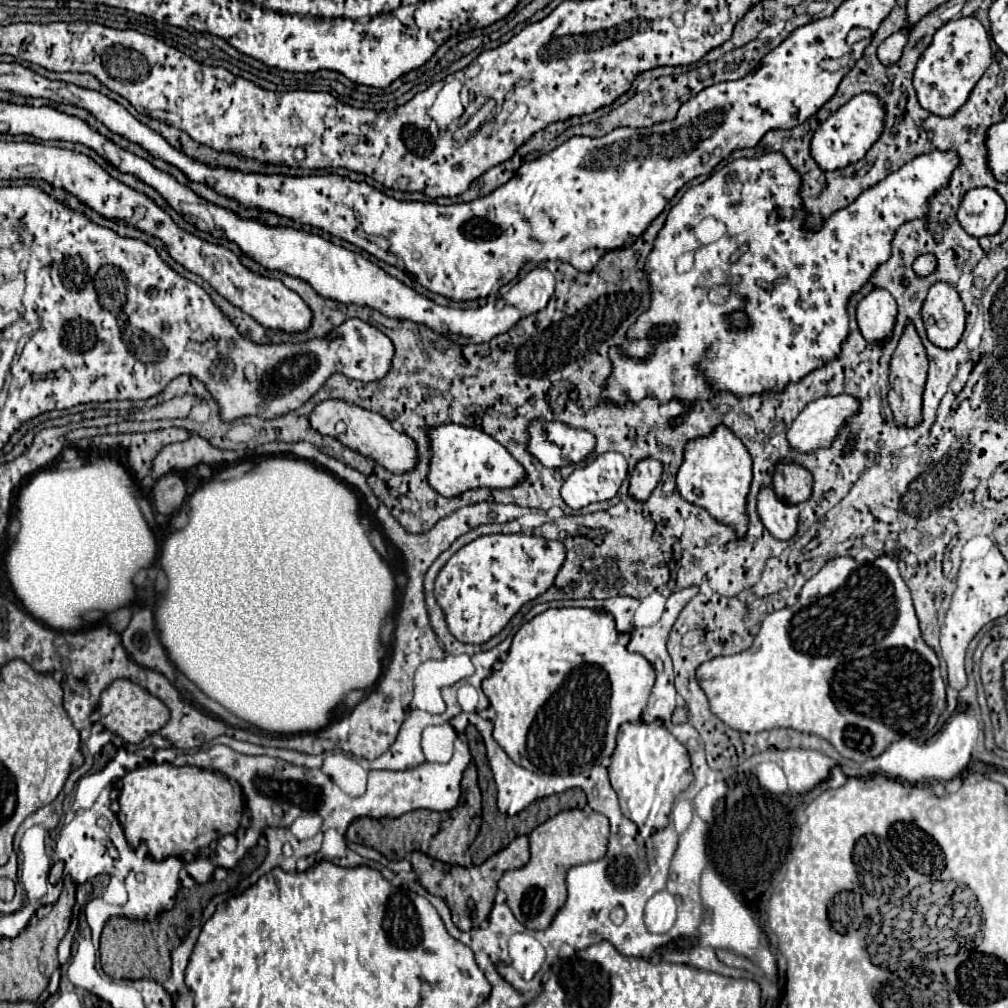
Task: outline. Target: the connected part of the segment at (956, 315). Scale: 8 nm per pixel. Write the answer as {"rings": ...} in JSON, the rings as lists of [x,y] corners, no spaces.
{"rings":[[[943,281],[931,285],[923,301],[921,317],[927,337],[933,345],[941,349],[953,349],[959,343],[965,327],[965,311],[953,285]]]}

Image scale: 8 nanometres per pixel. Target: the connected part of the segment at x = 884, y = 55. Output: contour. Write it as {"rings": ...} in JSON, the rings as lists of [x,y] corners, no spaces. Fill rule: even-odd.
{"rings":[[[901,29],[888,37],[877,50],[877,56],[883,65],[891,65],[899,61],[907,43],[908,29]]]}

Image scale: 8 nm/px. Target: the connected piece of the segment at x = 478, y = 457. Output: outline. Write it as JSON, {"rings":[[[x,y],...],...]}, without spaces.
{"rings":[[[447,423],[439,427],[425,427],[425,433],[429,435],[431,449],[427,481],[443,497],[455,497],[477,487],[505,489],[519,483],[523,477],[523,467],[509,455],[509,451],[475,427]]]}

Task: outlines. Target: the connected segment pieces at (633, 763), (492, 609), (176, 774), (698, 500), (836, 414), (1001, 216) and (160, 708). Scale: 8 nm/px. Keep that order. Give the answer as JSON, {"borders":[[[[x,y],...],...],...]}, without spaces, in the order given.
{"borders":[[[[623,723],[617,735],[617,747],[611,755],[609,765],[611,787],[615,789],[621,813],[631,819],[639,829],[649,823],[649,813],[653,813],[653,831],[663,829],[667,825],[669,811],[673,807],[675,797],[685,791],[693,779],[691,761],[687,747],[673,737],[673,733],[655,723]]],[[[515,533],[515,535],[483,535],[461,547],[447,565],[439,571],[435,579],[435,597],[441,609],[445,611],[445,619],[449,631],[461,639],[461,643],[487,643],[495,637],[509,619],[531,599],[545,593],[565,559],[565,547],[561,541],[549,541],[535,535]]],[[[149,763],[129,771],[122,783],[119,823],[129,845],[137,847],[143,841],[153,859],[183,855],[185,845],[193,847],[195,839],[203,833],[215,831],[217,835],[227,835],[239,829],[243,801],[221,773],[191,765],[175,767],[171,763]]],[[[717,425],[709,435],[689,439],[683,451],[683,463],[677,471],[677,489],[681,497],[711,513],[717,521],[735,527],[737,535],[745,535],[747,515],[745,497],[751,485],[751,455],[727,425]]],[[[849,395],[821,397],[811,401],[799,413],[787,433],[791,447],[803,453],[829,447],[839,431],[839,425],[853,413],[857,413],[857,399]]],[[[971,189],[957,209],[957,219],[973,237],[995,235],[1005,221],[1005,201],[993,189]]],[[[117,679],[101,693],[99,713],[101,713],[103,725],[109,731],[121,735],[129,743],[141,743],[147,735],[159,731],[169,721],[167,705],[161,699],[157,699],[155,695],[151,695],[147,689],[143,689],[141,685],[129,679]]]]}

